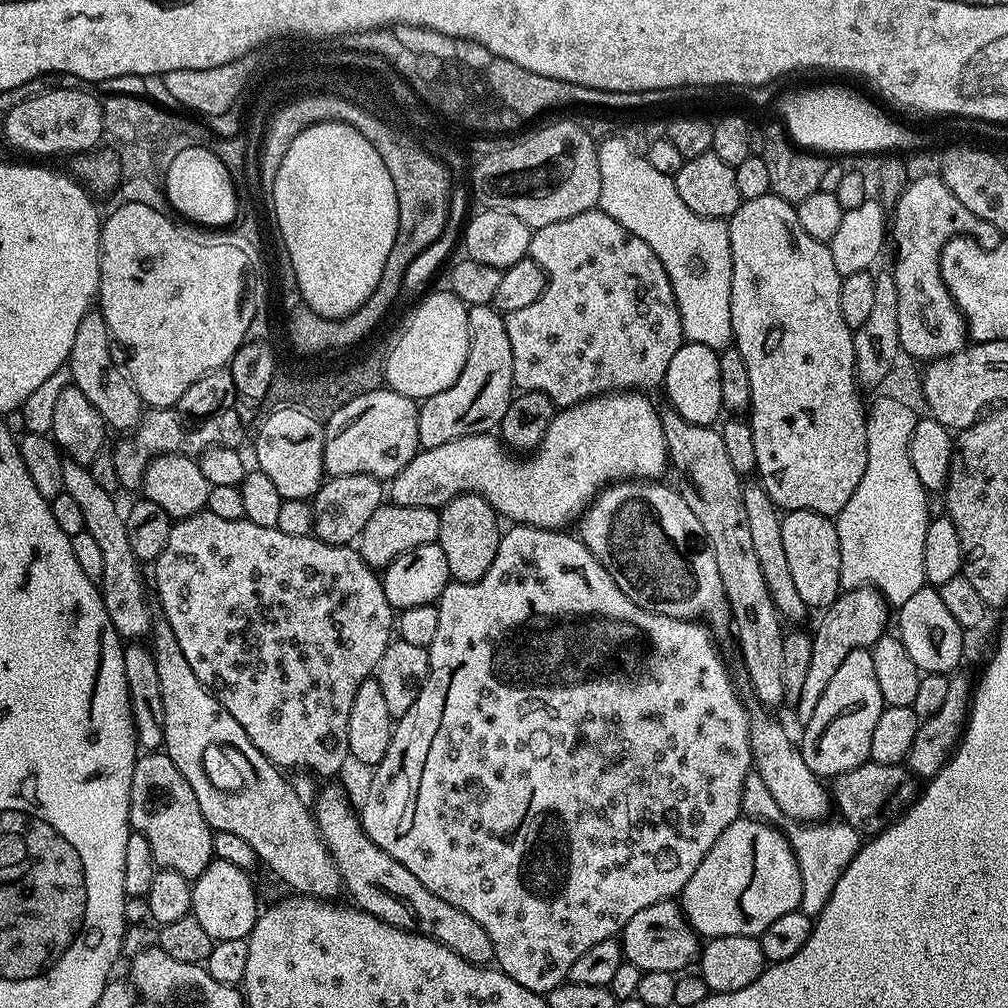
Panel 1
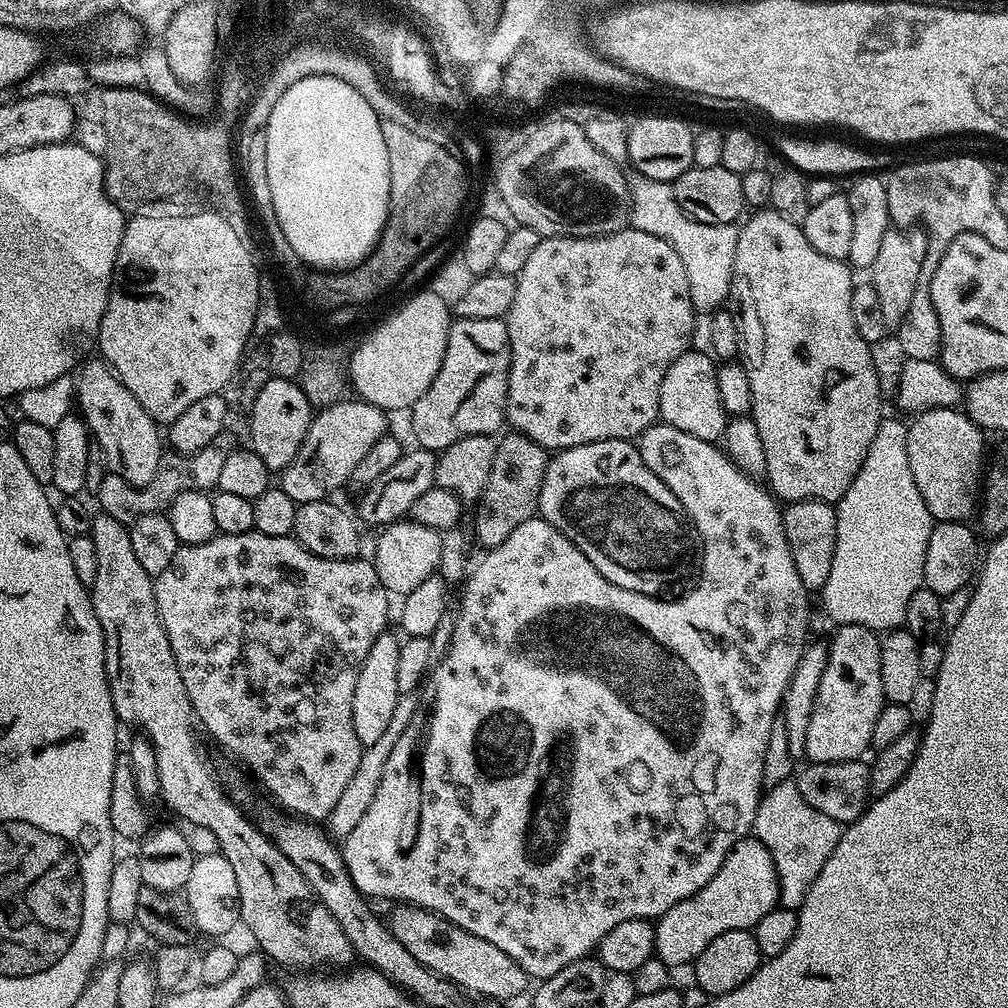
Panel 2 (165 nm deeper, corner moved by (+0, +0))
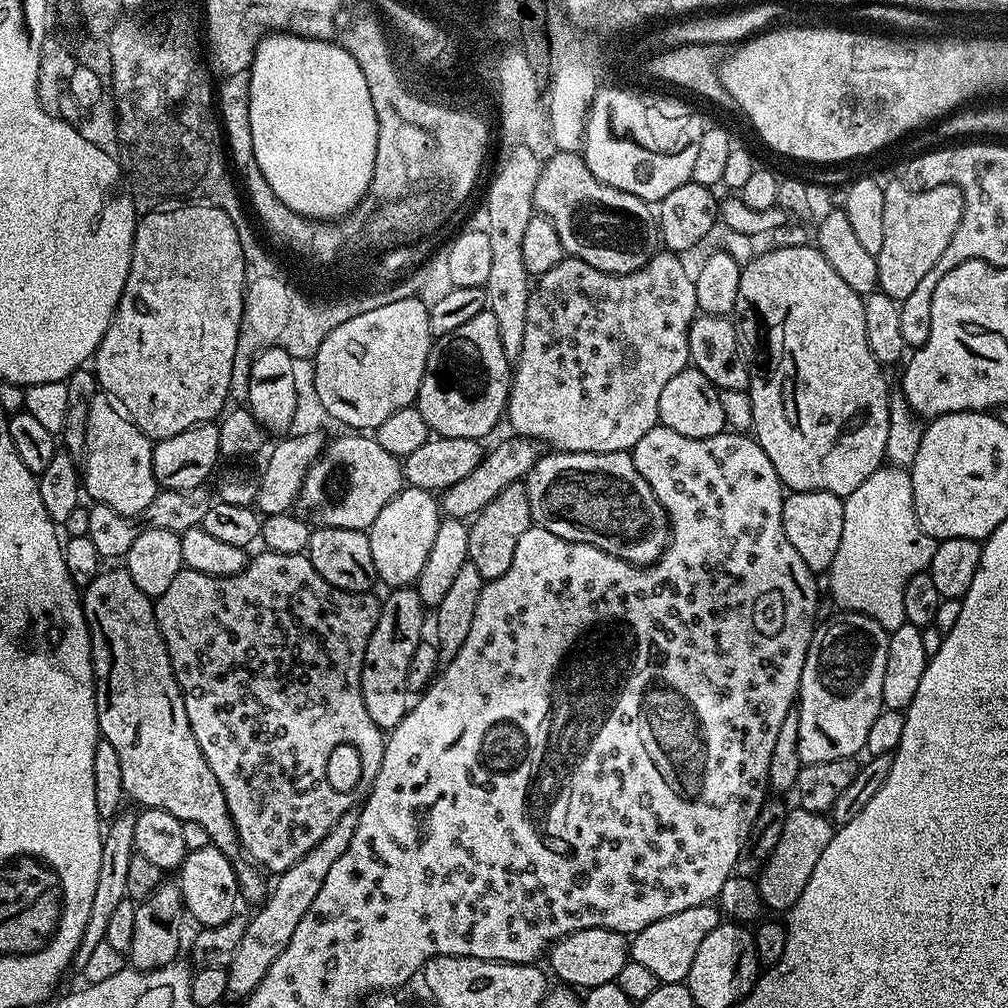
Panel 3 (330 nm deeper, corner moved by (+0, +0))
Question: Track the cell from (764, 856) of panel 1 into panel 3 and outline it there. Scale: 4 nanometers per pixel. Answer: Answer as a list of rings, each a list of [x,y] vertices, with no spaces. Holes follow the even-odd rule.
[[[712,904],[694,906],[690,910],[682,910],[678,914],[670,914],[670,918],[661,918],[659,922],[650,922],[646,930],[635,933],[630,940],[630,959],[642,966],[647,966],[662,984],[683,984],[688,979],[690,962],[694,962],[694,954],[698,954],[698,946],[710,930],[722,923],[719,907]]]

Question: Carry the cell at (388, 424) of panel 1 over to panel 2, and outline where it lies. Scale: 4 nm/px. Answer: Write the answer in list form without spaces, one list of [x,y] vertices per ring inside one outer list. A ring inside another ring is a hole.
[[[341,398],[336,404],[332,404],[328,408],[321,408],[313,415],[312,424],[306,430],[306,438],[302,442],[298,454],[279,473],[278,487],[286,494],[290,494],[290,498],[296,505],[329,499],[335,488],[340,488],[344,483],[352,480],[352,471],[358,466],[358,462],[362,462],[362,458],[366,458],[370,446],[374,446],[374,442],[378,442],[378,438],[386,435],[387,428],[384,427],[387,426],[388,420],[384,417],[387,416],[385,409],[376,408],[359,398],[351,399]]]

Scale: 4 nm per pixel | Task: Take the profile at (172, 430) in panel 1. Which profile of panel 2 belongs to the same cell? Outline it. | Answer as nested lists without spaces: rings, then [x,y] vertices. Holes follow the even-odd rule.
[[[222,434],[210,446],[191,454],[168,454],[163,457],[158,474],[146,486],[133,488],[122,478],[105,474],[102,486],[94,493],[94,500],[100,503],[99,511],[118,522],[131,525],[132,521],[151,512],[167,513],[168,507],[180,492],[208,492],[216,488],[218,478],[222,474],[222,465],[226,463],[229,452],[233,451],[234,443],[228,434]]]

